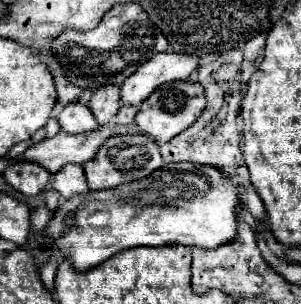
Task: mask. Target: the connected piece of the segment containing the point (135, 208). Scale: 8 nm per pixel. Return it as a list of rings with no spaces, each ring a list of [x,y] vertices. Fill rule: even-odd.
[[[166,163],[156,173],[120,185],[116,189],[106,189],[100,193],[88,193],[84,197],[72,197],[72,201],[64,201],[48,225],[48,235],[52,235],[52,243],[44,247],[44,255],[56,253],[58,259],[70,257],[78,271],[92,269],[96,263],[110,259],[112,255],[132,249],[132,247],[164,247],[164,245],[186,245],[186,247],[202,247],[202,249],[218,249],[220,245],[232,243],[236,239],[238,229],[238,207],[242,203],[242,195],[238,185],[232,183],[228,175],[198,163]]]

